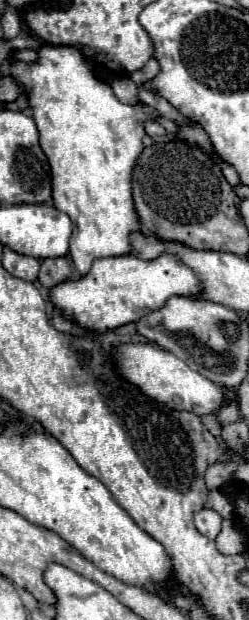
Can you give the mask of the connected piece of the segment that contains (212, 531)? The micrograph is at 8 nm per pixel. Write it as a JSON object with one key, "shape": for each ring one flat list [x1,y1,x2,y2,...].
{"shape":[[203,508,201,512,195,514,195,526,197,526,197,530,203,536,211,538,211,540,215,540,219,536,221,524,223,524,223,518,215,510,211,510,211,508]]}

